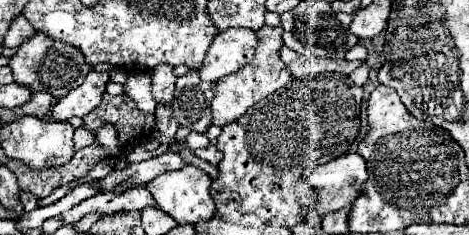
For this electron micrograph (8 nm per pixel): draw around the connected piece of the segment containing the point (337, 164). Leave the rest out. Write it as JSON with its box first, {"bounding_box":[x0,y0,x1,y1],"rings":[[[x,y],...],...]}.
{"bounding_box":[307,154,367,218],"rings":[[[345,154],[313,168],[307,178],[317,192],[315,210],[323,218],[331,212],[351,206],[359,194],[363,194],[367,180],[365,158],[359,154]]]}

